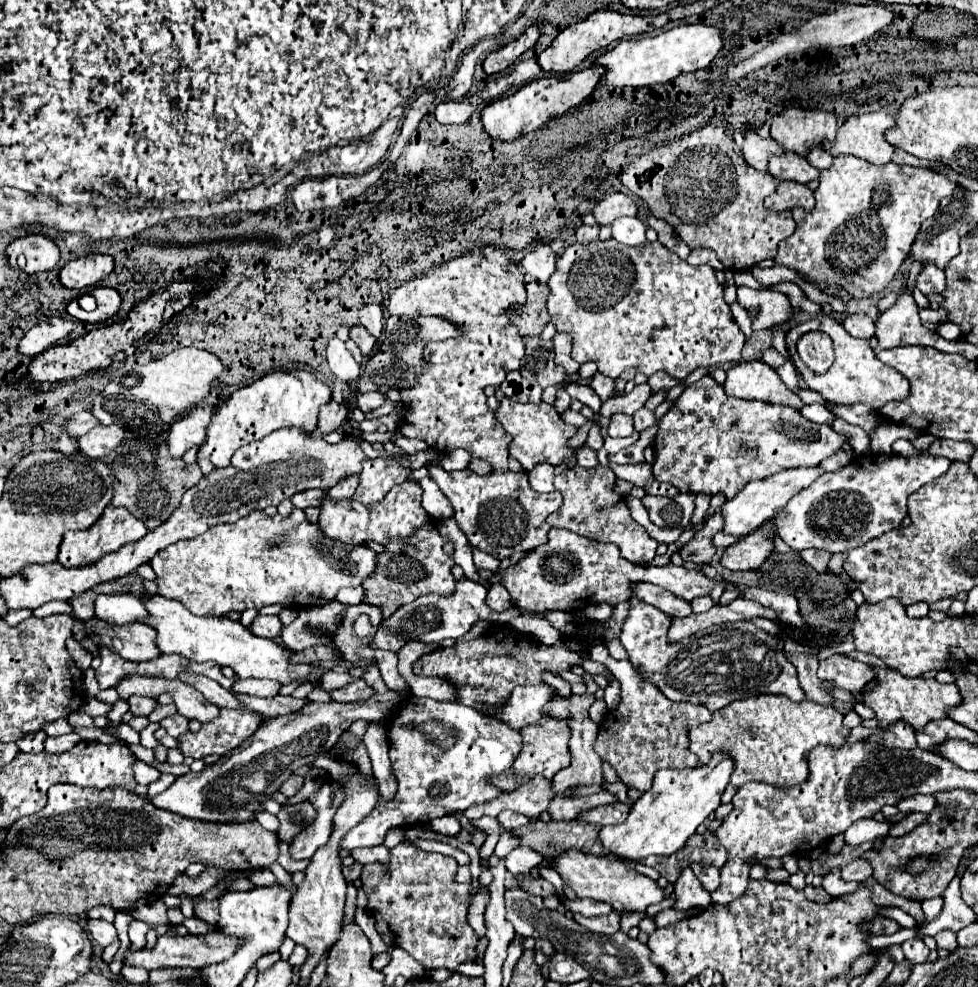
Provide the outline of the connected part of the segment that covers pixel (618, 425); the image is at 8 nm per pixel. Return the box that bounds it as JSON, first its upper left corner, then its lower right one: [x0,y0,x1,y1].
[608,413,634,437]

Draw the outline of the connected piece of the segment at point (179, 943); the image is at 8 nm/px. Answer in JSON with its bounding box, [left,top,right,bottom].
[122,931,238,971]

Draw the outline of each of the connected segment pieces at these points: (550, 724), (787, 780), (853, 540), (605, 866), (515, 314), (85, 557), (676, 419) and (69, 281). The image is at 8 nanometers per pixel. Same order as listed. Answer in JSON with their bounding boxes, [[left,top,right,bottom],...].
[[494,717,570,791],[688,695,848,787],[772,453,950,553],[548,851,664,911],[510,281,550,337],[58,505,146,567],[652,375,844,499],[58,255,114,289]]

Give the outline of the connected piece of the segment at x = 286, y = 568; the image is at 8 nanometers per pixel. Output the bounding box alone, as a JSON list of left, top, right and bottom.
[150,509,376,617]

